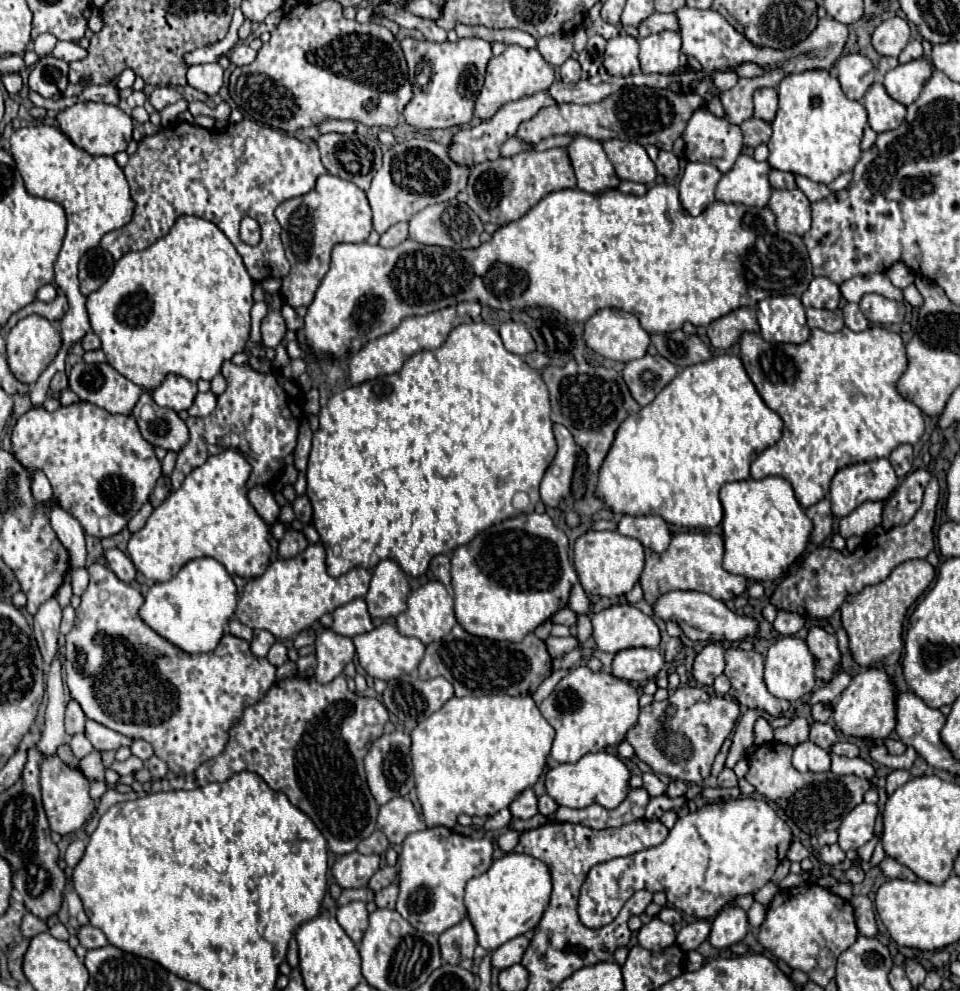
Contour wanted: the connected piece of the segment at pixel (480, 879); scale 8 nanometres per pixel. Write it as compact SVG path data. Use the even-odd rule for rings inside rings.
M505 854L495 860L493 866L467 882L465 908L467 916L477 932L477 940L485 950L497 950L507 940L513 940L531 928L535 928L549 904L553 882L549 868L527 854Z

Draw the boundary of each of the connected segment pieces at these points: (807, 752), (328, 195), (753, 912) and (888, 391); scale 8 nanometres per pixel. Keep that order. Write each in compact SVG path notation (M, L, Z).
M803 742L793 750L793 766L799 772L827 772L829 752L825 752L813 742Z
M333 174L319 176L317 186L311 192L281 202L275 210L275 216L283 228L281 240L285 246L285 256L291 264L289 274L283 278L281 296L293 308L309 306L313 302L315 290L329 270L331 250L335 244L365 242L373 230L371 208L365 192L353 182L341 180Z
M755 902L755 904L749 908L749 912L747 912L747 916L749 916L749 926L751 926L753 930L757 930L757 928L763 924L765 914L767 914L767 908L765 908L763 904Z
M871 326L865 332L843 328L835 334L813 328L811 338L803 344L769 344L759 334L743 334L741 360L765 404L785 422L781 440L753 460L751 478L781 476L789 480L803 508L817 504L829 494L829 484L839 468L889 458L899 444L915 444L923 436L923 412L897 390L897 380L907 368L905 344L897 332L883 326Z

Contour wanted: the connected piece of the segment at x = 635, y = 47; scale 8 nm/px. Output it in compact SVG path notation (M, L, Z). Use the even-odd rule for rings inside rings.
M631 34L615 36L615 38L607 40L607 50L605 50L603 66L613 76L639 72L637 52L639 52L639 42L637 42L635 36L631 36Z

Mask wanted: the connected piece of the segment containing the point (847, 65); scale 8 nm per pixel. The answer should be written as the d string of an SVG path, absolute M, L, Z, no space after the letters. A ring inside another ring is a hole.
M847 54L837 60L837 76L849 100L861 100L875 82L875 66L867 56Z

